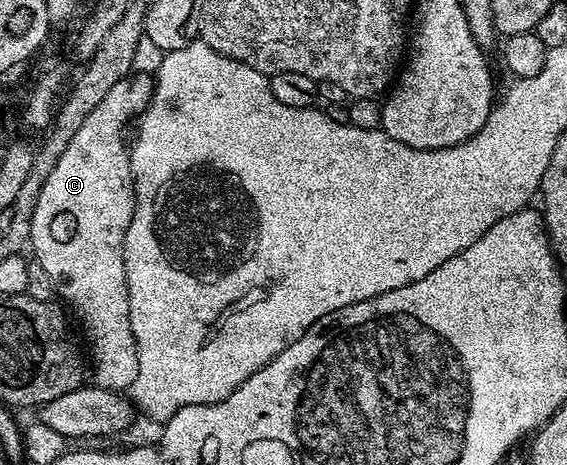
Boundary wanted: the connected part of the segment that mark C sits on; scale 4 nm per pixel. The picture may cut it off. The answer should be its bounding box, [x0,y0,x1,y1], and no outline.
[29,73,156,393]

